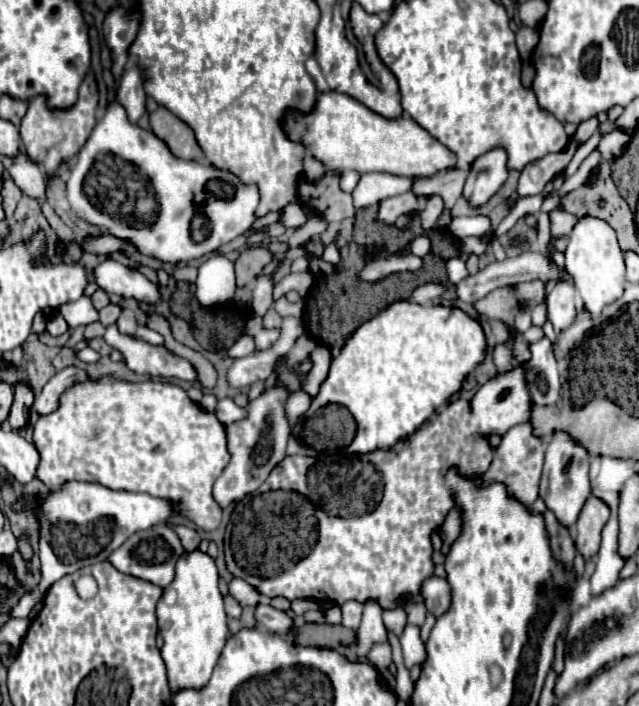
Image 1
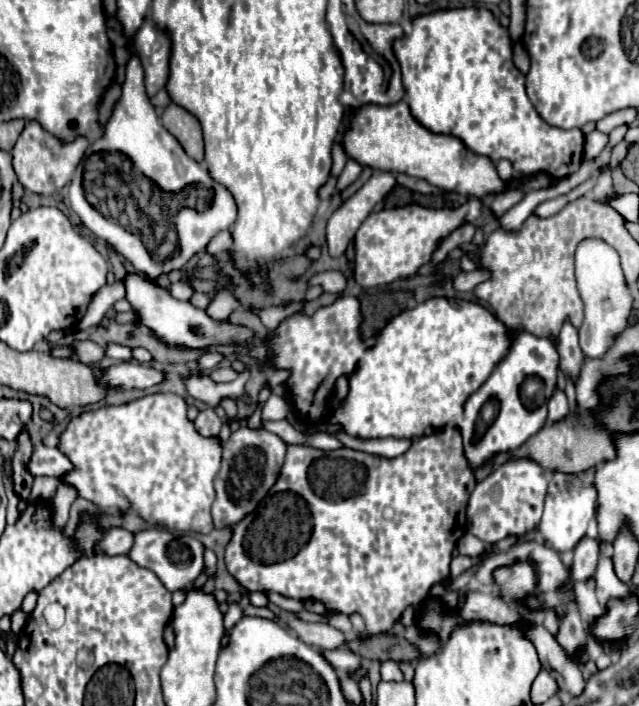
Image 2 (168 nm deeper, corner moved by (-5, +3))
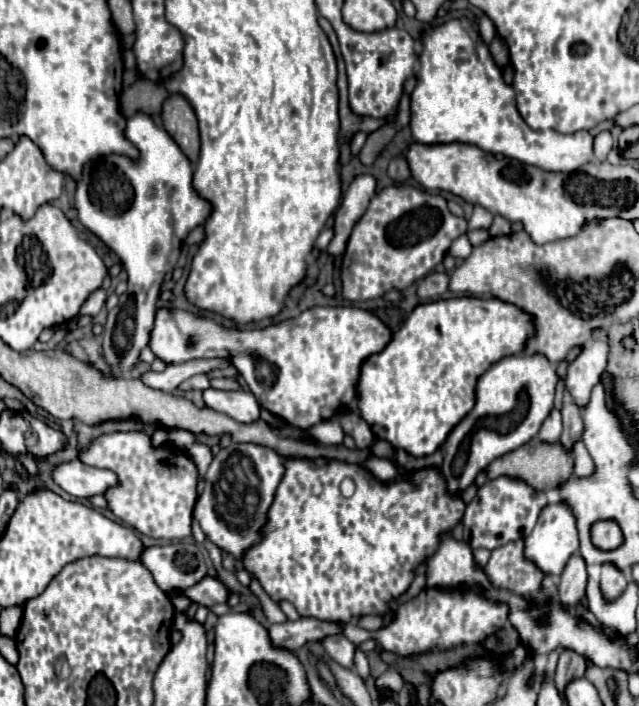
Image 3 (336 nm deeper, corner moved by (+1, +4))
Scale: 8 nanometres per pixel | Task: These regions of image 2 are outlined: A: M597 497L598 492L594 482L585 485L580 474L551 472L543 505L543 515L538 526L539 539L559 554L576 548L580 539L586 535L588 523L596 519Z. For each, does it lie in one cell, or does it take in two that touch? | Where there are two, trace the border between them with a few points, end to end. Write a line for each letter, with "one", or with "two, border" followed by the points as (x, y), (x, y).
A: one

